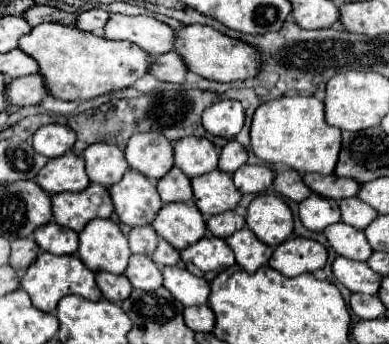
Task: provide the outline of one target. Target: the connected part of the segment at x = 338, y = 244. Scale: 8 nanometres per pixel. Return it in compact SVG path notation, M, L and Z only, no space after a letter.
M338 221L324 229L324 235L328 243L334 247L334 251L342 257L354 259L354 261L366 261L372 255L372 249L366 241L364 231L352 229L350 225Z

